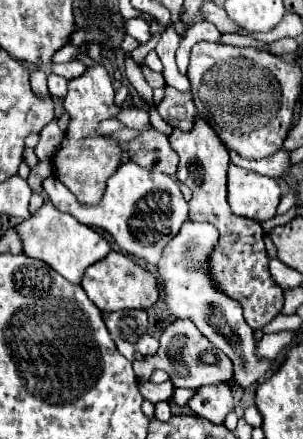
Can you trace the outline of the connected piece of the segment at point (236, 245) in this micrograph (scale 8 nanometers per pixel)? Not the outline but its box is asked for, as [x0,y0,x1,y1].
[169,117,283,329]

